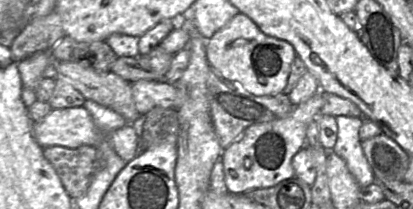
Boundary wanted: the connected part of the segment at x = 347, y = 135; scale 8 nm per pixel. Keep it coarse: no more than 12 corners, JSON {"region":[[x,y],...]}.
{"region":[[338,115],[330,151],[360,187],[375,183],[359,137],[363,118]]}

